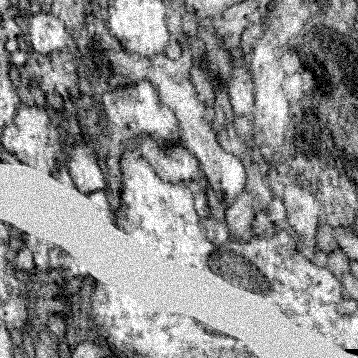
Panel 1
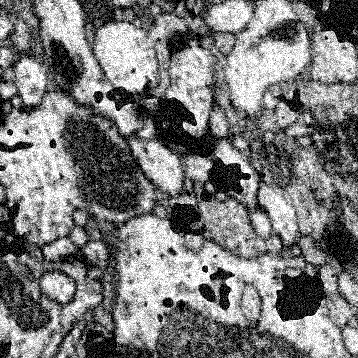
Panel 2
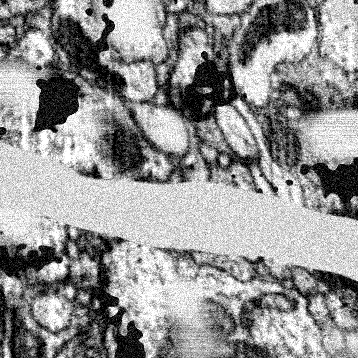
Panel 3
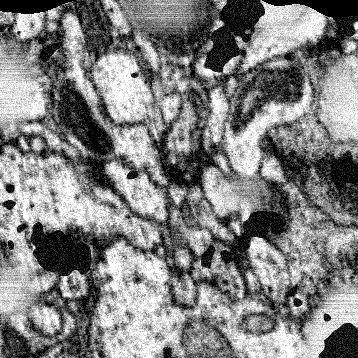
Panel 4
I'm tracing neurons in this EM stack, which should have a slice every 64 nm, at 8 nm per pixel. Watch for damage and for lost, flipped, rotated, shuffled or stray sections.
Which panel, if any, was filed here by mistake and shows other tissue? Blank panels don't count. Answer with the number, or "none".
none

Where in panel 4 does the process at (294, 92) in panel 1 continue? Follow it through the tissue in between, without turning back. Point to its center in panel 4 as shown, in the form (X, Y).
(273, 171)

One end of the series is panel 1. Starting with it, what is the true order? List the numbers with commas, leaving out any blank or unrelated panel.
1, 4, 3, 2

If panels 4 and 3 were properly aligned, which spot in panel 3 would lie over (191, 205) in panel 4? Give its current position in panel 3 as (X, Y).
(206, 133)

